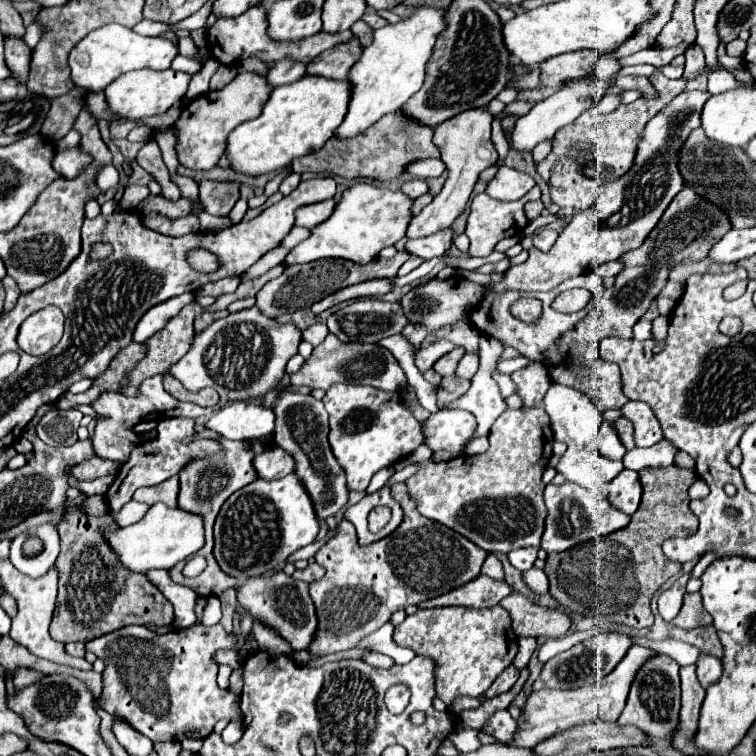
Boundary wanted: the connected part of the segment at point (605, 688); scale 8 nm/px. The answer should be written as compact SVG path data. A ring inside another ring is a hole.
M633 645L627 651L627 657L607 675L603 677L597 685L587 685L579 689L543 689L543 691L533 691L523 707L523 715L519 719L519 731L515 733L513 745L517 747L535 747L537 743L571 729L575 725L585 725L591 721L617 721L617 717L623 711L627 693L631 689L631 681L635 679L635 673L641 669L643 661L649 657L659 655L657 651L643 647L643 645Z

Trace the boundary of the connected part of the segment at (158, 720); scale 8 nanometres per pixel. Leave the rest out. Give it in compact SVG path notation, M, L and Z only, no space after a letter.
M191 625L185 629L175 629L167 635L159 635L147 627L123 627L119 631L97 637L85 645L85 651L95 653L105 661L103 671L103 693L99 701L103 701L103 709L113 717L123 717L133 729L147 735L153 743L163 741L181 741L185 737L207 737L195 733L211 733L219 719L241 721L239 695L219 689L217 685L217 663L213 661L213 653L219 649L231 649L235 645L233 635L225 633L221 625Z

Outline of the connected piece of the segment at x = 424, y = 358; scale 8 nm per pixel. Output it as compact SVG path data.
M438 340L427 348L420 348L415 355L415 365L420 372L432 368L435 361L454 349L454 345L447 340Z

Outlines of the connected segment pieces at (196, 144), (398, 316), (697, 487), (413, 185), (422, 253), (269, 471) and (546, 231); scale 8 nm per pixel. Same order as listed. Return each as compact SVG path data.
M239 73L229 85L225 85L219 91L209 91L189 103L185 103L179 119L173 125L175 137L177 137L177 159L179 165L187 169L197 169L197 171L209 171L213 169L227 143L227 135L241 123L255 119L261 113L263 103L267 101L271 89L267 87L265 77L259 77L255 73Z
M359 299L341 311L333 313L327 319L327 327L333 335L337 335L341 341L357 341L357 343L377 343L389 335L401 333L407 325L407 317L401 313L399 303L387 303L381 299Z
M697 479L697 481L691 485L691 489L689 489L689 497L691 497L691 499L703 499L707 493L709 493L709 487L707 487L707 483L705 483L703 479Z
M407 181L405 185L403 185L403 189L401 189L405 195L409 195L411 199L417 199L419 195L423 195L423 193L427 193L427 183L425 181Z
M443 229L431 237L421 237L421 239L409 239L407 241L407 253L419 259L433 259L433 257L443 257L445 251L451 245L453 231Z
M281 447L269 449L267 453L255 455L253 459L253 467L257 471L259 479L279 479L285 477L289 473L293 473L293 457L283 451Z
M544 228L539 235L533 237L534 246L543 252L548 252L558 237L558 233L549 228Z

